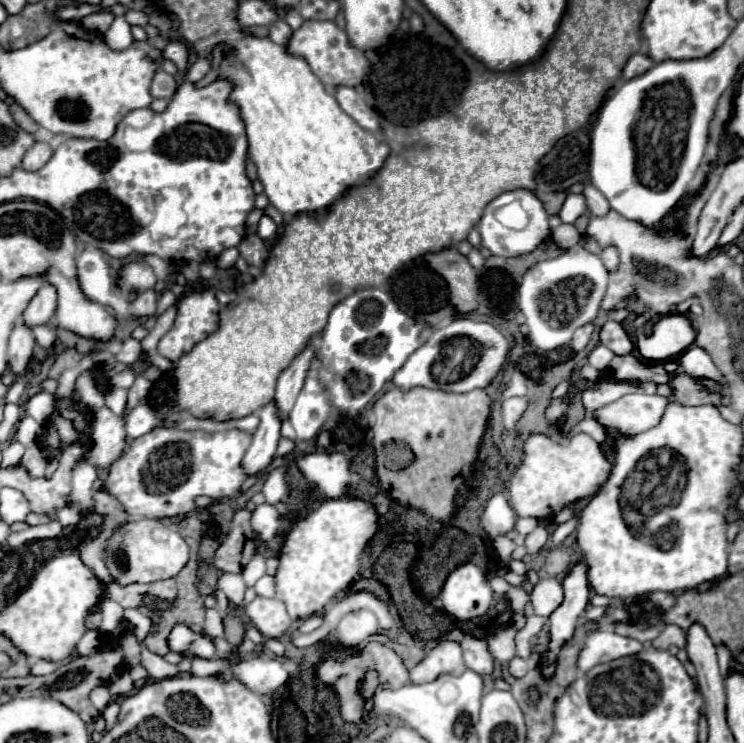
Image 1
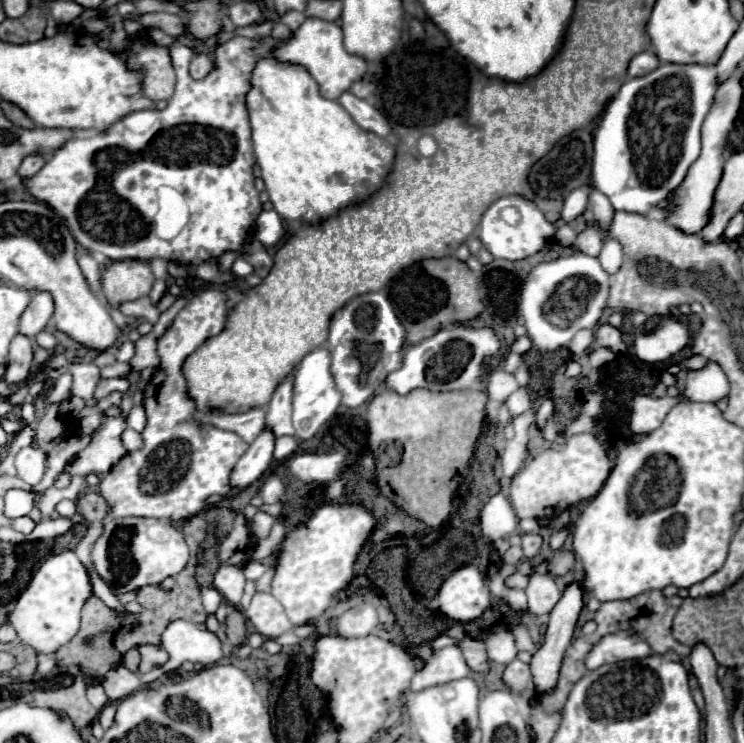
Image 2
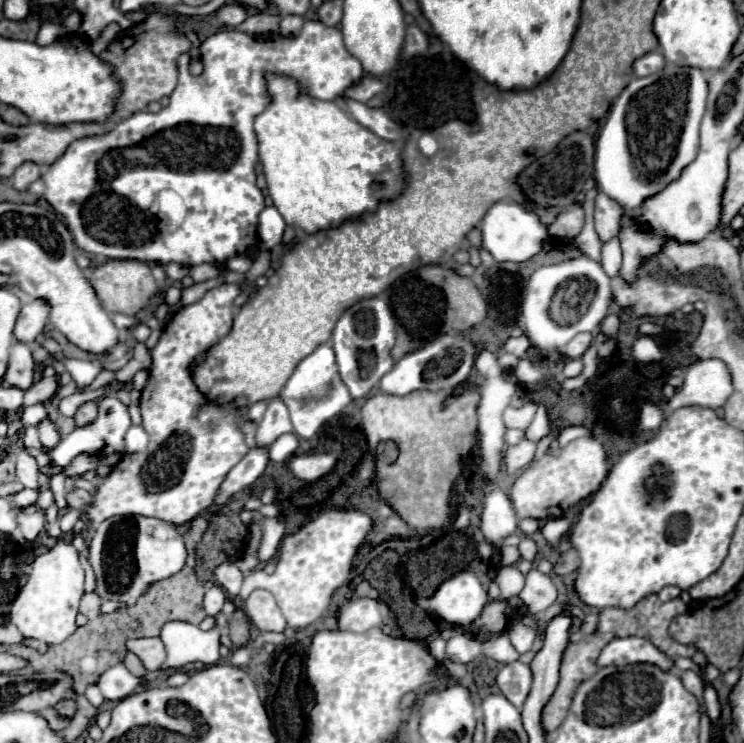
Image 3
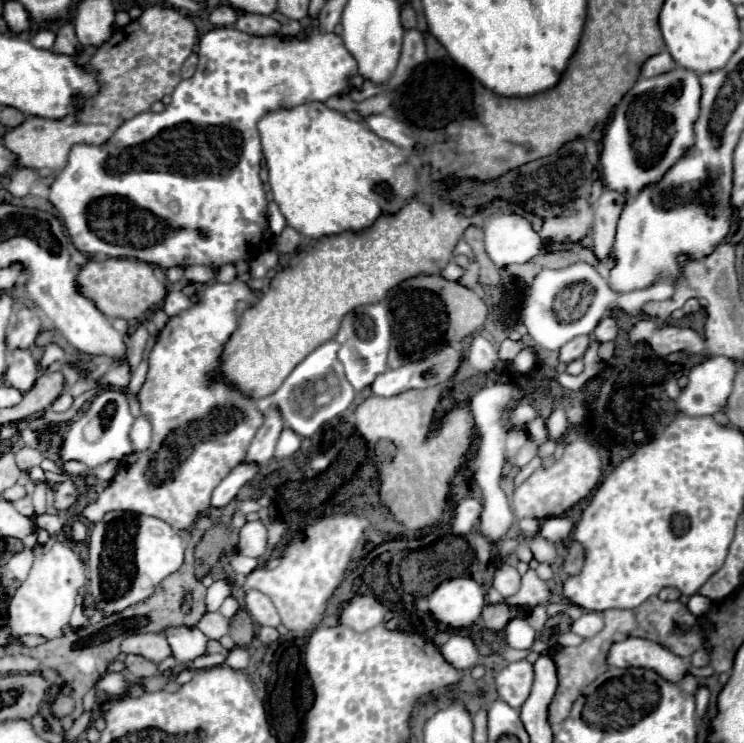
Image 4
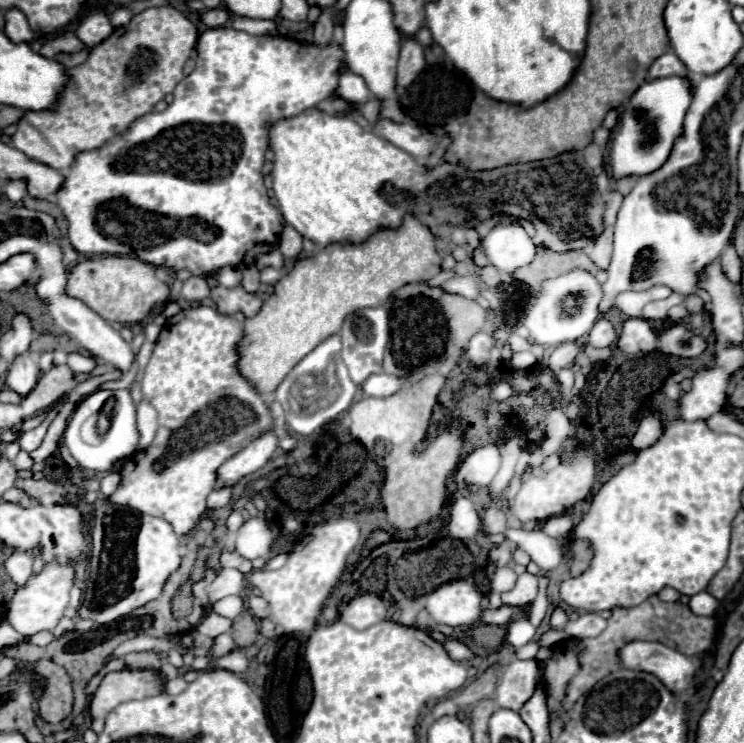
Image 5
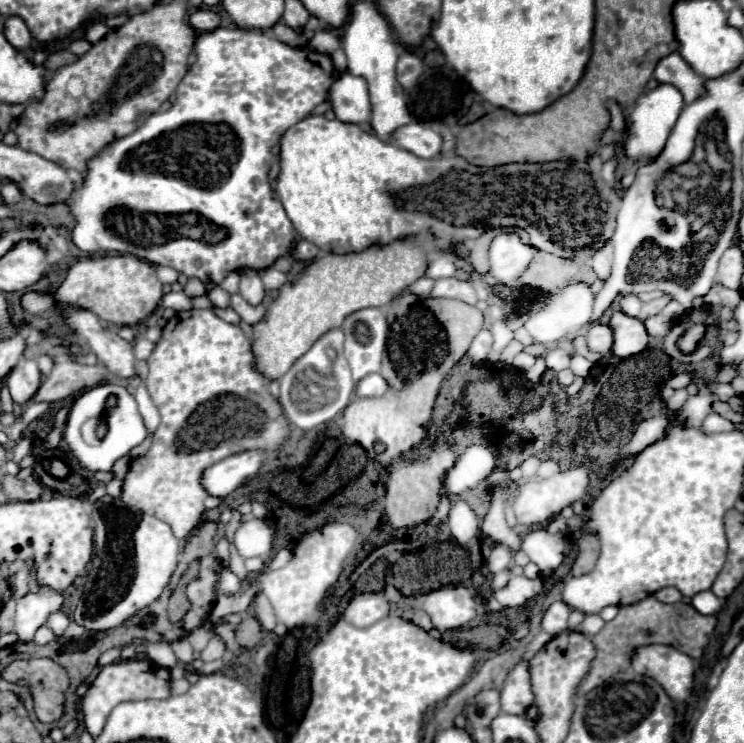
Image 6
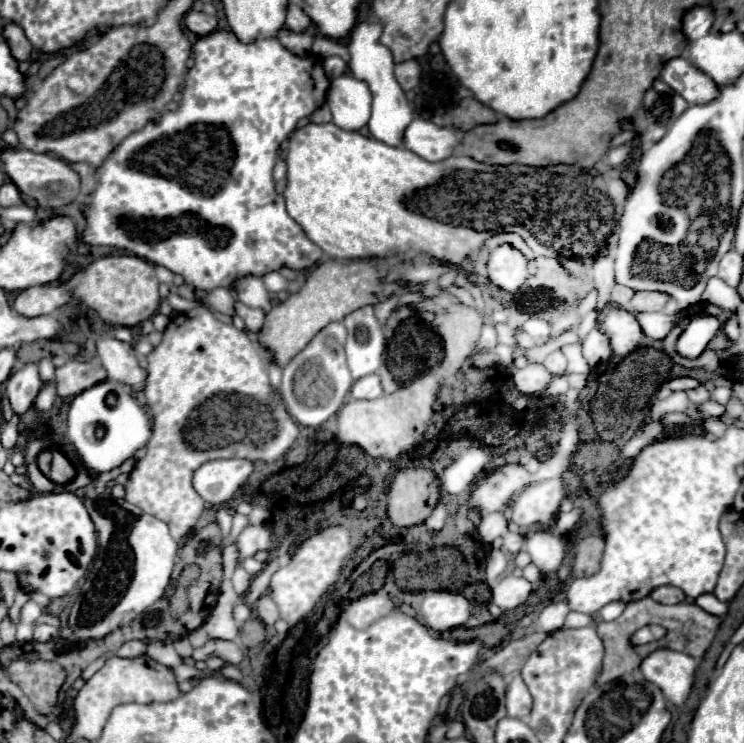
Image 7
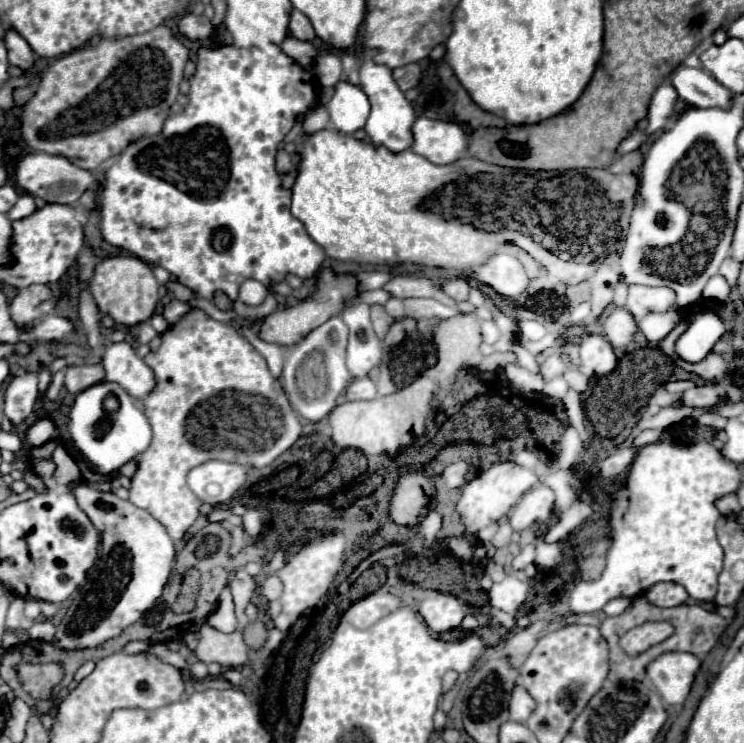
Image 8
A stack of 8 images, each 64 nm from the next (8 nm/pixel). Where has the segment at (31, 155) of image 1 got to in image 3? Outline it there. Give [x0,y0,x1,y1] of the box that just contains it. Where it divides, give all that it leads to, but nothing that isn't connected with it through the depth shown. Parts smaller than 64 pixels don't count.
[12,162,40,190]

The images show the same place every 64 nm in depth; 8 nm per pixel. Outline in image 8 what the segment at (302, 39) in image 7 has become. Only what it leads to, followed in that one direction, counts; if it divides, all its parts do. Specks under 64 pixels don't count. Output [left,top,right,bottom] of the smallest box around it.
[282,36,316,68]

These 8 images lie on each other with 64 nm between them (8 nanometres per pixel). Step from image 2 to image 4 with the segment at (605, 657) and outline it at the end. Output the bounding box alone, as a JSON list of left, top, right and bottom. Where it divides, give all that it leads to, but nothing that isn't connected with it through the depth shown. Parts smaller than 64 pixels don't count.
[606,638,696,682]

